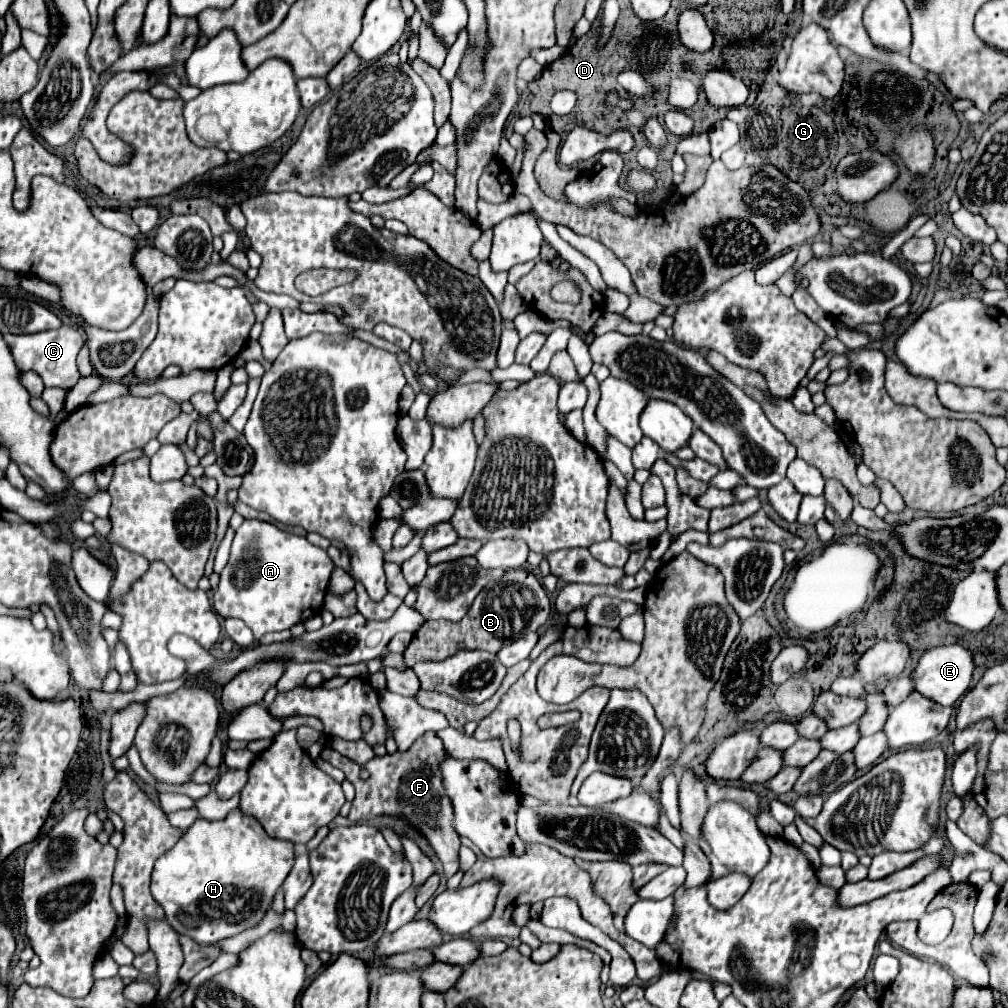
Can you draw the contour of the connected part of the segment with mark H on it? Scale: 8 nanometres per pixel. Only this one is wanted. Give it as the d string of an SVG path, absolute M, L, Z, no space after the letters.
M234 809L222 821L196 819L182 833L180 841L172 847L172 851L164 853L156 861L152 873L152 897L162 905L166 921L176 933L186 935L200 945L212 945L220 939L238 935L240 931L258 925L268 907L272 905L272 897L284 883L292 865L294 865L292 843L268 839L260 823L254 823L254 819L248 819L248 815Z

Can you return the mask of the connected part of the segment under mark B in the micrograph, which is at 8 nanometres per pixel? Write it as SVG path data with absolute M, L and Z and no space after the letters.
M510 569L498 581L490 581L472 603L468 615L454 623L446 619L438 621L424 621L420 631L412 637L404 653L404 661L408 668L412 668L418 661L444 661L452 657L460 649L482 649L496 653L504 643L510 639L526 633L538 631L550 617L550 599L540 583L540 579L526 569Z

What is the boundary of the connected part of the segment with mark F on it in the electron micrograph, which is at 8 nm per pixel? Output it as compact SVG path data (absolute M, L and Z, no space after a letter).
M430 731L418 737L408 751L398 751L392 755L388 753L384 757L374 757L372 761L368 761L366 769L370 771L370 777L366 781L360 779L360 765L340 755L332 747L324 747L320 757L330 765L342 769L346 773L346 779L356 789L356 797L348 813L348 819L352 823L370 821L378 815L406 817L434 847L436 857L444 865L444 875L452 877L460 869L460 837L456 835L456 831L452 831L452 803L448 803L448 797L444 795L444 785L440 783L440 755L446 755L442 741Z

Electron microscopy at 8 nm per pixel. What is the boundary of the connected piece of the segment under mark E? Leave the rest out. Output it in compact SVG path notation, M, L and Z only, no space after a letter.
M942 645L924 651L910 677L914 679L914 691L924 695L926 699L938 705L954 705L954 701L958 701L968 691L972 683L972 673L974 673L974 661L968 649L960 645Z

